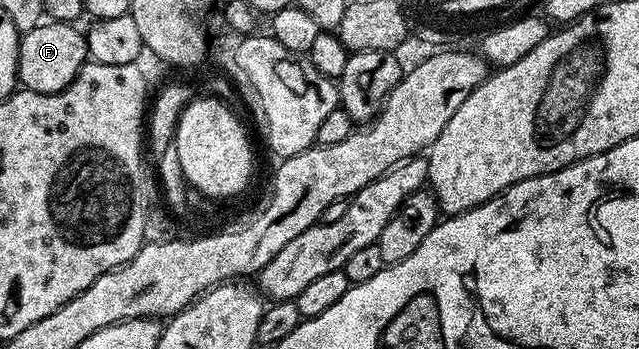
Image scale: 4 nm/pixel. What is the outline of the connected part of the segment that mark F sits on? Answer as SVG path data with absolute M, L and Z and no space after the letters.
M48 20L20 36L17 81L22 88L38 93L56 93L73 83L81 67L89 60L84 30L75 28L79 27L65 21Z

